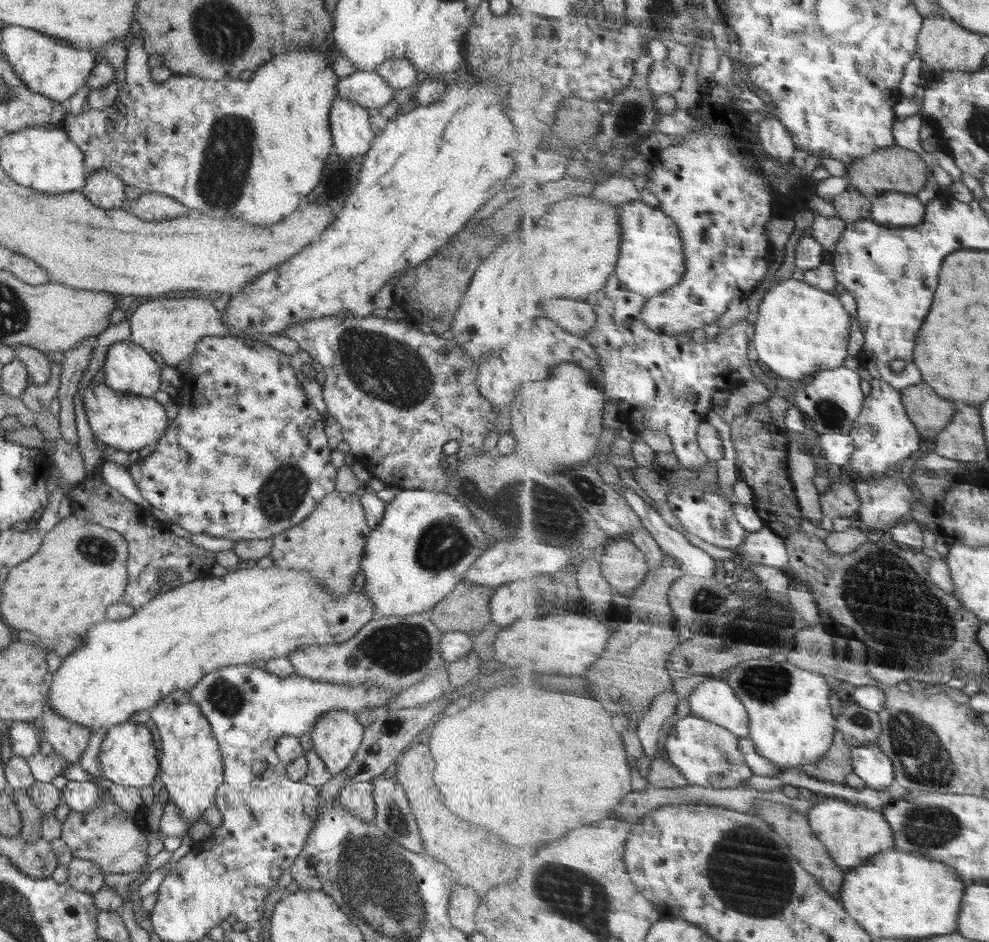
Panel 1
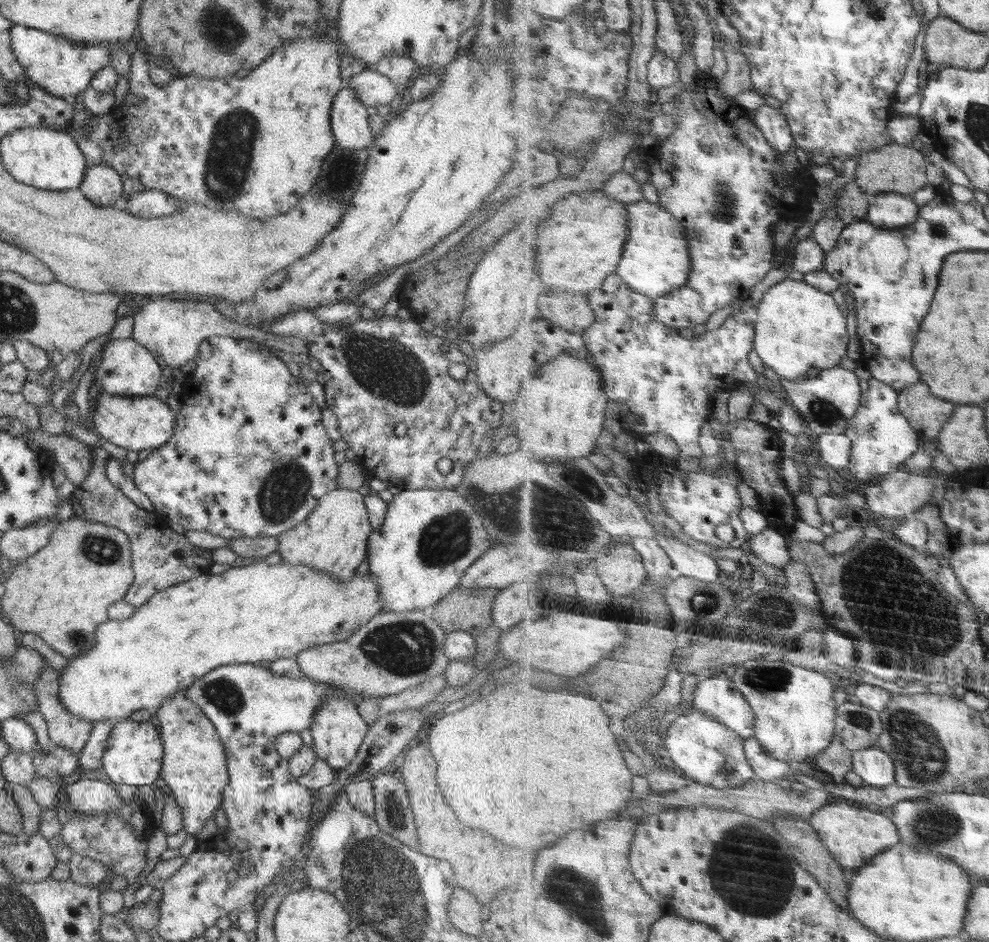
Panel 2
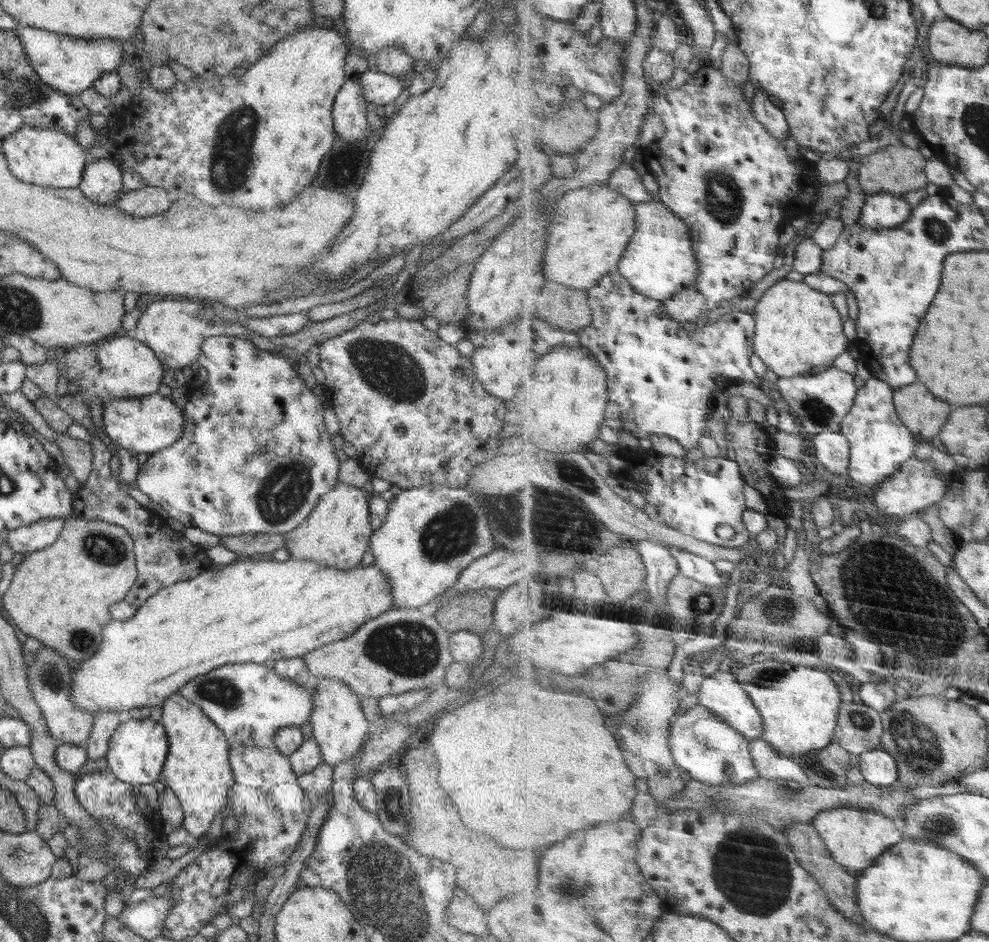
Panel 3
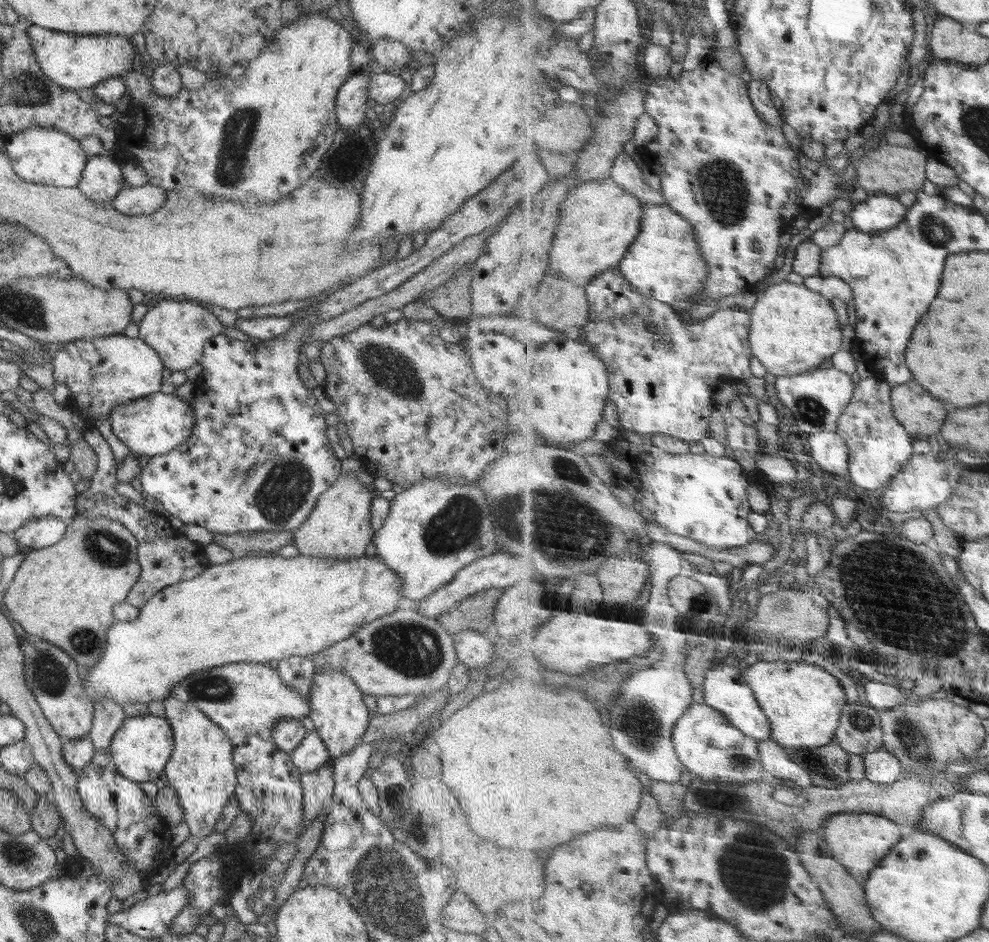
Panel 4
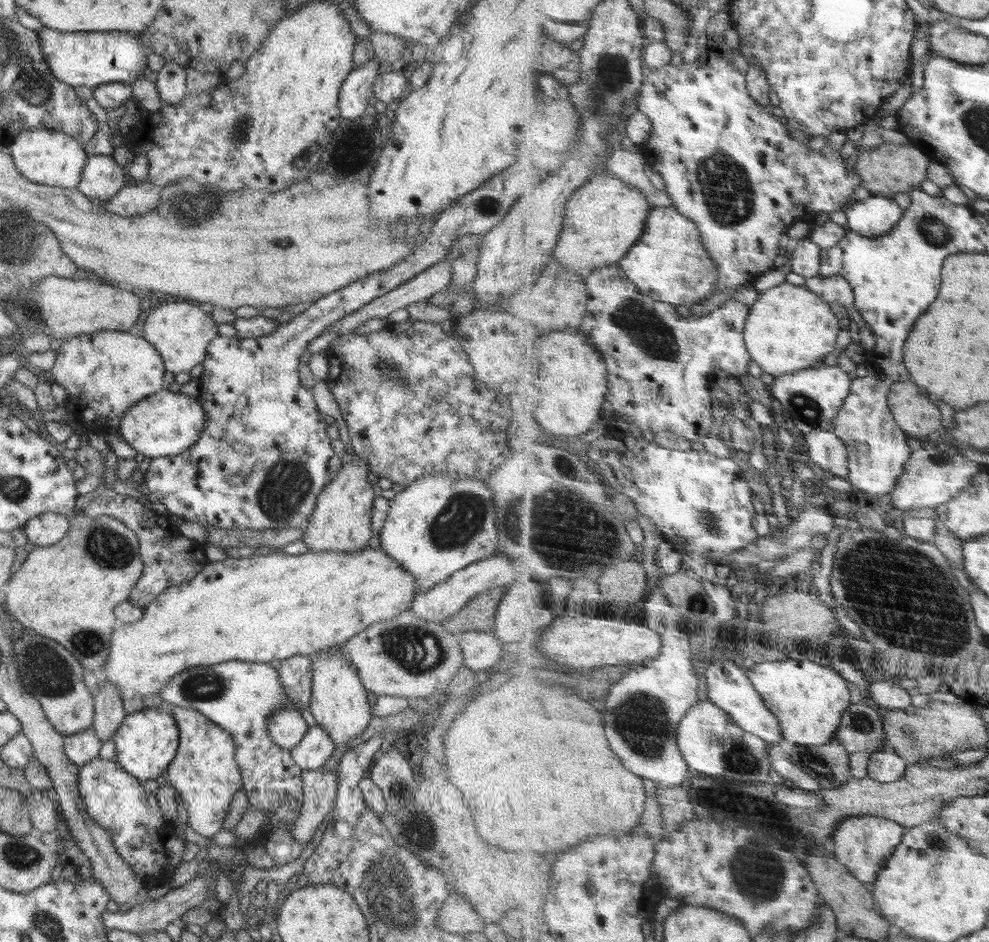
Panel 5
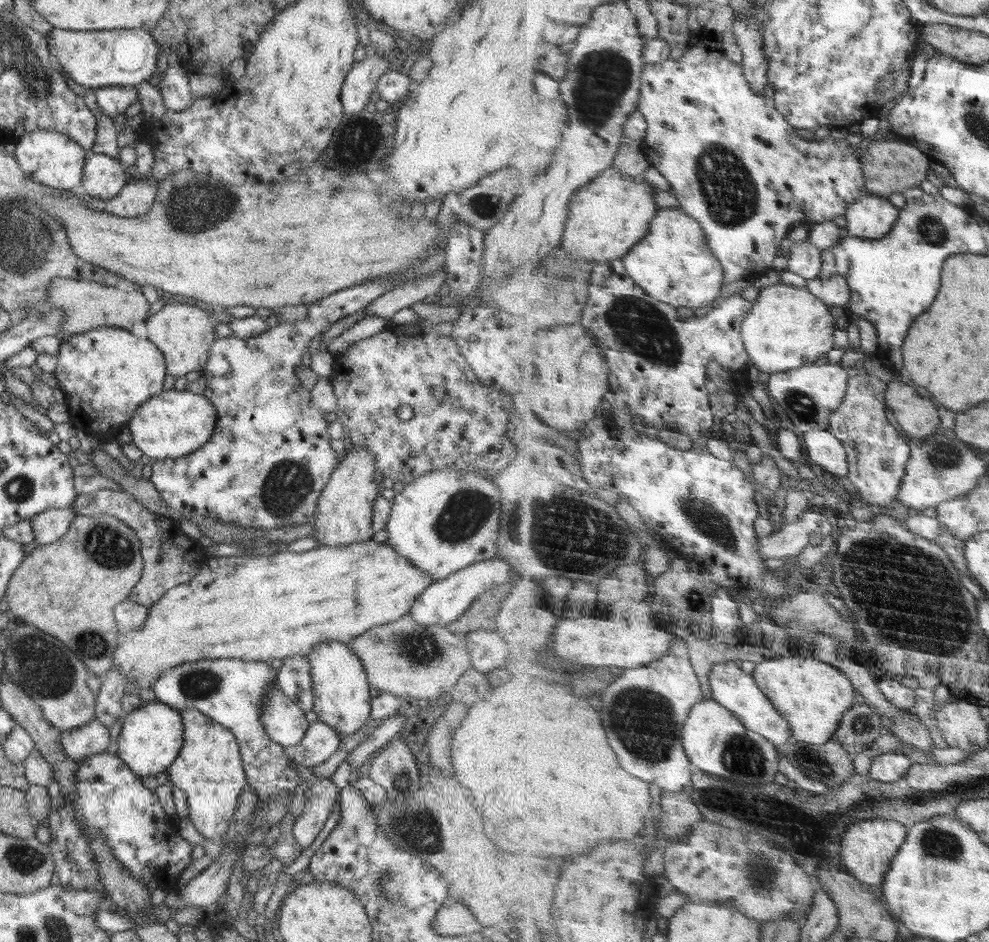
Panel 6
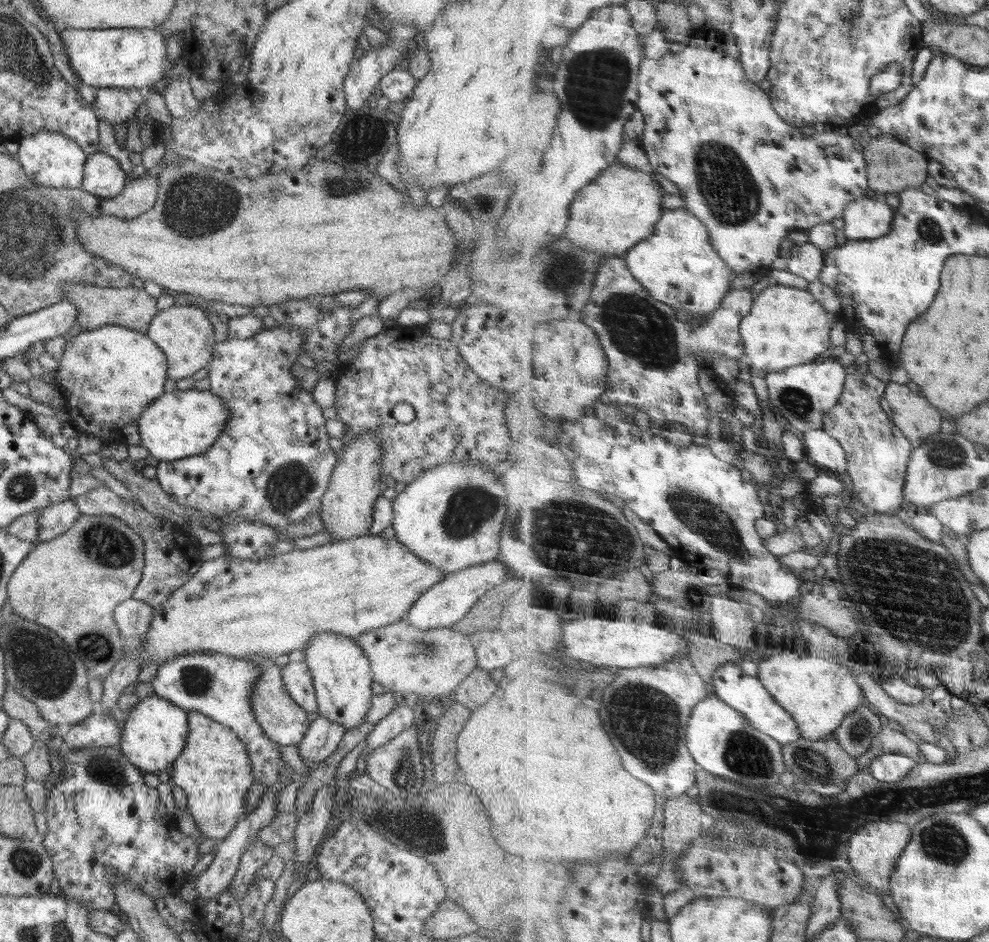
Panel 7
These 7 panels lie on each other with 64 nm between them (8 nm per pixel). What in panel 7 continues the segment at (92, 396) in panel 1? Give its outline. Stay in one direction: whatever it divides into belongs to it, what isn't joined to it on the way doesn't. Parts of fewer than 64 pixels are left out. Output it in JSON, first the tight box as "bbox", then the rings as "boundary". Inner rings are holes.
{"bbox":[136,389,230,461],"boundary":[[[188,389],[164,391],[144,408],[136,420],[141,445],[158,461],[172,461],[205,454],[220,438],[230,418],[230,407],[212,391]]]}

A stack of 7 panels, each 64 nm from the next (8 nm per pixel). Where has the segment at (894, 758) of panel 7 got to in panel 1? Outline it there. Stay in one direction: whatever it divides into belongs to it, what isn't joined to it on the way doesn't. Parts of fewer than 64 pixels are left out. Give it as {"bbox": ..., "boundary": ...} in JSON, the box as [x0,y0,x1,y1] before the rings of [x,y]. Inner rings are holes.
{"bbox":[854,744,897,790],"boundary":[[[879,744],[854,747],[855,773],[860,775],[870,788],[887,790],[897,781],[895,761]]]}

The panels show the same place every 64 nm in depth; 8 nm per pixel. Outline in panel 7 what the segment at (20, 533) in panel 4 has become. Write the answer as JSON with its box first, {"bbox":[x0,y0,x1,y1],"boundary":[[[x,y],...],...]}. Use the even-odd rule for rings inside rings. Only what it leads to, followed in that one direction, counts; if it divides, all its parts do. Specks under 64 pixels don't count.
{"bbox":[38,498,82,541],"boundary":[[[72,498],[44,507],[42,515],[38,517],[38,540],[49,541],[66,532],[82,511],[80,499]]]}

